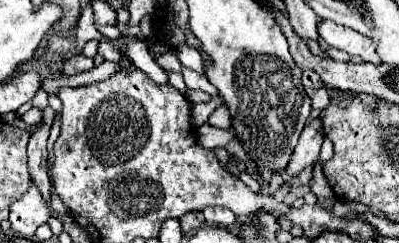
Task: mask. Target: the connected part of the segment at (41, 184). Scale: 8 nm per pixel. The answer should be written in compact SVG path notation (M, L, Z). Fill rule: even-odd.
M51 108L43 110L43 126L31 134L29 146L27 146L27 164L31 172L31 180L37 184L41 196L45 196L45 202L51 202L51 182L47 174L47 138L49 138L49 128L53 122L55 112Z

